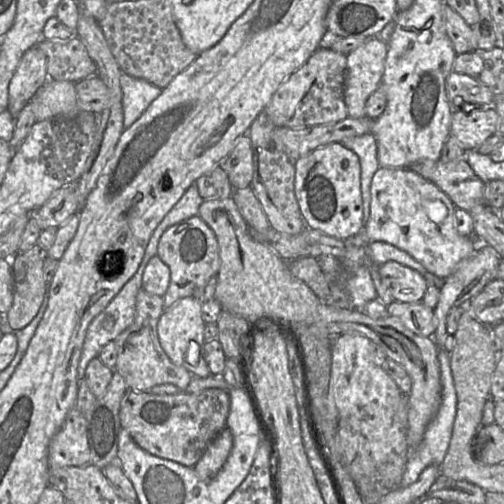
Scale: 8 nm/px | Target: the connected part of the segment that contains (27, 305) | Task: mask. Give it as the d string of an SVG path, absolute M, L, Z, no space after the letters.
M35 244L11 259L13 303L4 315L6 327L17 331L27 326L37 315L48 285L43 274L44 251Z

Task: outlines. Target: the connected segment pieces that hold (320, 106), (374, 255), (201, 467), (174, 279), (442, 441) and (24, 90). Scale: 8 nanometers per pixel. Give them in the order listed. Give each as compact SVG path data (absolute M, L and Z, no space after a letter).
M318 48L276 90L264 110L276 128L302 129L345 119L344 83L347 56L329 48Z
M381 241L371 242L366 247L366 257L370 263L381 266L388 261L395 261L422 274L429 285L441 285L442 280L429 273L419 262L403 250Z
M225 428L210 442L199 461L193 466L200 479L214 478L225 464L233 447L232 432Z
M194 216L169 227L159 240L157 256L170 270L169 286L163 296L164 310L169 309L185 297L202 299L208 281L217 276L220 268L219 246L216 236L199 216Z
M438 346L438 360L440 364L440 378L442 385L441 404L435 417L428 425L420 445L414 450L409 451L409 458L400 482L400 487L407 487L413 484L419 478L420 474L426 467L430 465L439 466L444 460L444 457L449 447L453 424L456 416L457 404L456 391L450 367L450 352Z
M34 45L22 56L8 87L7 111L16 119L34 94L48 82L47 59Z

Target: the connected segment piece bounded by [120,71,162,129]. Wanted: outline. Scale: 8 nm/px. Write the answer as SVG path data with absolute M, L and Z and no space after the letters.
M120 71L122 91L123 127L127 129L145 112L161 94L162 89L150 82Z

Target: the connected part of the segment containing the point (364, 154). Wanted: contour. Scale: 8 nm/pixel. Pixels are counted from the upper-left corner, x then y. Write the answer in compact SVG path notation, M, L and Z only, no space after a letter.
M371 132L360 136L348 137L342 142L343 146L353 151L360 163L360 188L363 204L363 224L369 219L369 206L371 201L370 185L375 172L380 167L377 160L377 144Z

